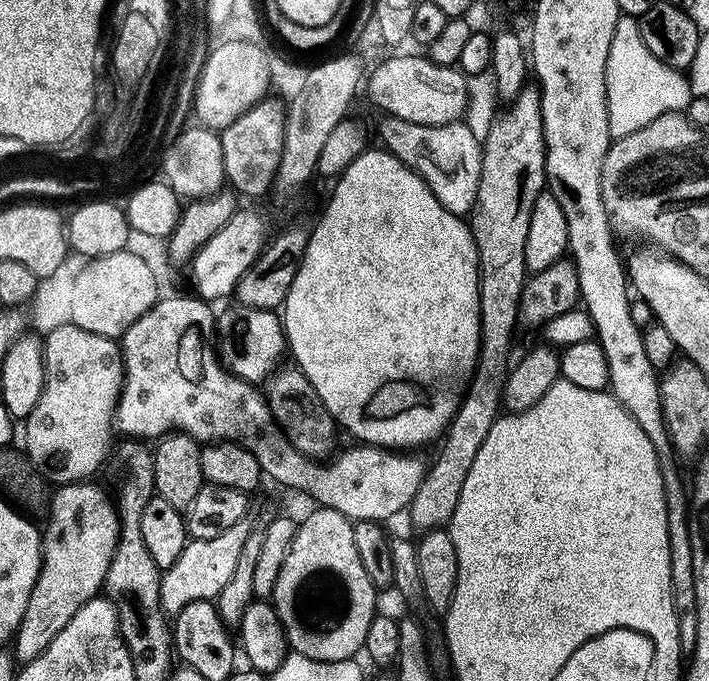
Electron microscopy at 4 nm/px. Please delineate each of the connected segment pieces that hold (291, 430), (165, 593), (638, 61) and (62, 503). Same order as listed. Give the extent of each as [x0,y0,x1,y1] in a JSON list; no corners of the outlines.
[[266,366,338,461],[160,519,254,613],[606,15,693,138],[14,482,120,665]]

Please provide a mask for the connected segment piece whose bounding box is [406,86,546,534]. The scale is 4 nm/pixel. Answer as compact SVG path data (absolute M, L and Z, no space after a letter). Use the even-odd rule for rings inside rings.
M525 86L499 113L490 128L489 137L482 143L480 153L480 185L474 197L470 227L480 255L480 357L476 371L462 392L462 399L448 423L446 435L439 445L436 461L427 465L418 494L408 503L406 516L412 519L417 533L443 529L458 506L462 482L490 426L501 415L504 387L513 363L512 335L518 329L520 299L528 267L526 266L526 232L530 230L530 214L546 188L546 150L544 126L540 109L540 90Z

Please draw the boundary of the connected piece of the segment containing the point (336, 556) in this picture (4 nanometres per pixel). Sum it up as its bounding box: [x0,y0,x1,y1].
[270,507,378,662]

